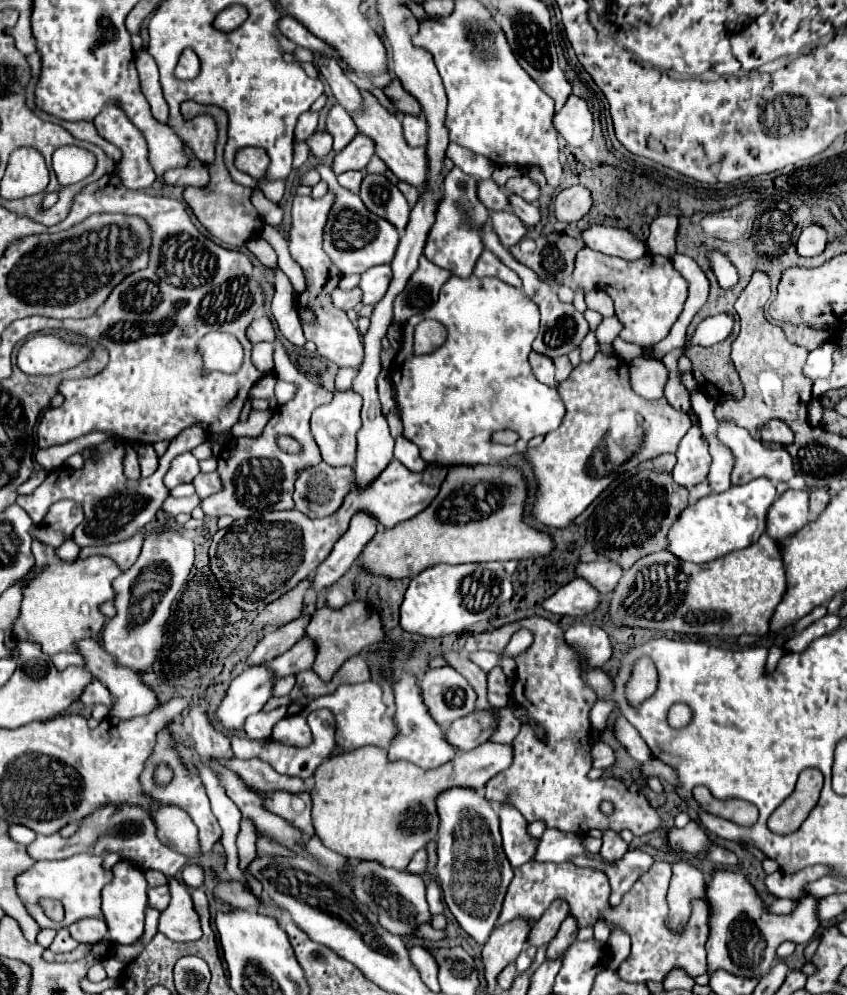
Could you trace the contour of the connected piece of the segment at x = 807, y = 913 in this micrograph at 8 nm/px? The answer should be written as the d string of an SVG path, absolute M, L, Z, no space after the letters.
M713 869L711 877L705 883L705 899L709 903L709 939L705 945L709 971L723 969L733 975L759 977L769 971L769 965L775 957L775 949L779 947L779 943L783 943L783 941L807 943L817 933L817 929L821 925L819 911L817 911L819 901L815 897L807 895L803 901L799 901L799 907L791 915L777 915L765 907L765 903L761 901L761 897L757 895L757 891L753 889L753 885L747 881L745 875L735 873L735 871L727 871L727 869Z

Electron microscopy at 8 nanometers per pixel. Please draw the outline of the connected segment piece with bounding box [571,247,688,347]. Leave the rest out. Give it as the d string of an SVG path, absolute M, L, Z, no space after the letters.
M587 247L577 253L571 287L583 287L585 293L599 287L611 295L615 301L615 315L623 323L619 337L641 347L651 347L667 337L688 296L688 283L675 271L671 259L647 253L637 261L623 261L619 257L595 253Z

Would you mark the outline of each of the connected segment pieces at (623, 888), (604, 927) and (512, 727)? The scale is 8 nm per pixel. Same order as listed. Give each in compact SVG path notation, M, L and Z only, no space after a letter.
M627 851L627 855L619 861L615 861L613 865L603 865L603 863L591 861L587 857L573 857L571 861L577 865L583 865L583 867L595 867L595 869L601 869L603 873L607 873L611 886L609 905L616 907L621 903L623 893L631 889L637 881L637 877L641 875L641 871L647 873L651 869L651 863L655 859L643 851Z
M600 919L593 927L595 939L601 941L603 945L606 945L609 935L610 935L610 926L604 920Z
M503 707L499 709L501 711L501 719L499 719L499 727L495 731L495 735L491 737L491 741L497 741L497 743L511 743L517 733L521 731L521 723L511 715L511 709L509 707Z

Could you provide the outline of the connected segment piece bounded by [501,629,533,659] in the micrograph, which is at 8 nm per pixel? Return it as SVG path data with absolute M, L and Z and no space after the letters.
M519 629L519 631L513 633L513 637L511 637L509 645L505 647L505 651L501 653L501 657L511 657L511 659L515 659L515 657L521 655L523 651L527 651L527 649L531 647L531 643L533 643L533 633L531 633L529 629Z

